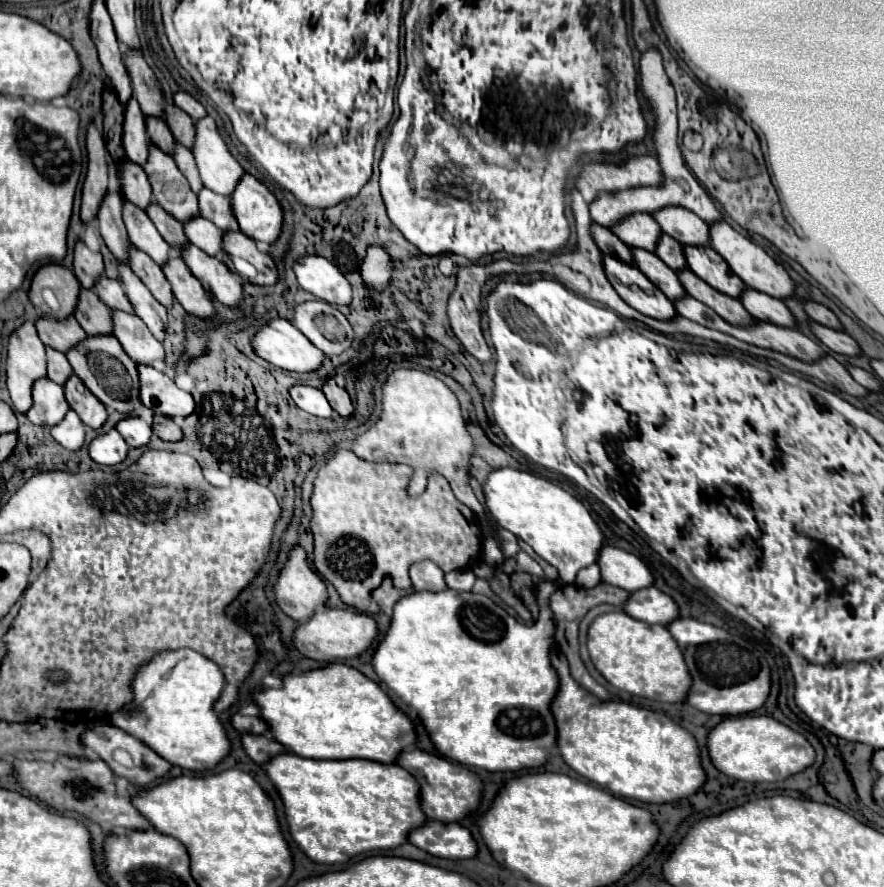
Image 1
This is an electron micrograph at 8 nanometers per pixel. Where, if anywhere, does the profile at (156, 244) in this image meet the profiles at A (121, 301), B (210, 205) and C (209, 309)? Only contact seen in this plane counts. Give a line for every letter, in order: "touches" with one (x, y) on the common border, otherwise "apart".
A: apart
B: apart
C: touches (168, 259)

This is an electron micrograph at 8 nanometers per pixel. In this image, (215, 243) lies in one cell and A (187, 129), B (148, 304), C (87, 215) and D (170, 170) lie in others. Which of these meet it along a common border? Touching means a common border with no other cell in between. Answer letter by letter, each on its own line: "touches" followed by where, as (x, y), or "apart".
A: apart
B: apart
C: apart
D: touches (190, 219)

